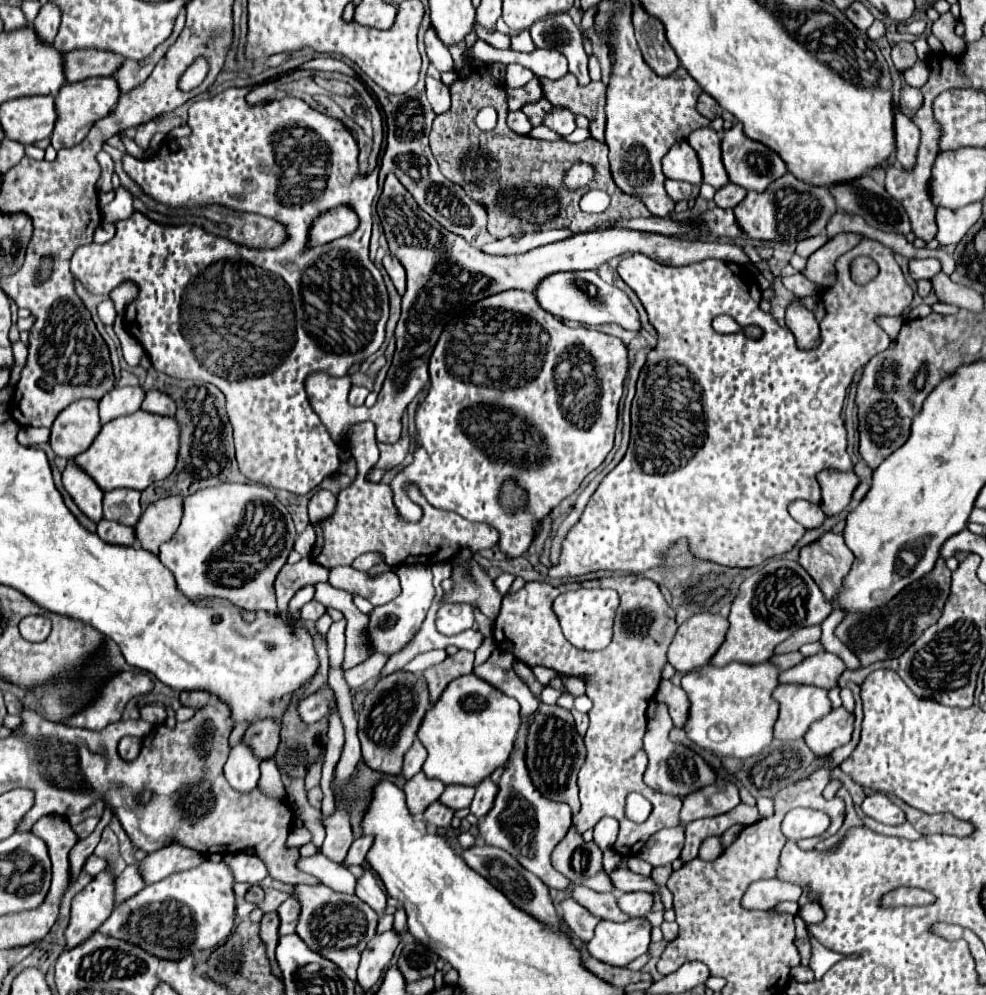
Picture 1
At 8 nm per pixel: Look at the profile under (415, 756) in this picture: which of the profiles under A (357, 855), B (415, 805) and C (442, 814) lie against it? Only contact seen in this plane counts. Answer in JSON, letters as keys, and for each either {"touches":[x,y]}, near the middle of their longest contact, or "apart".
{"A":"apart","B":{"touches":[414,775]},"C":"apart"}

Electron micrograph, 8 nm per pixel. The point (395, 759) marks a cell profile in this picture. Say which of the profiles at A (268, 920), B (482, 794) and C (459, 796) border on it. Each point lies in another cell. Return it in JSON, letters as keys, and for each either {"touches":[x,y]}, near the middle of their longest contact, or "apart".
{"A":"apart","B":"apart","C":"apart"}

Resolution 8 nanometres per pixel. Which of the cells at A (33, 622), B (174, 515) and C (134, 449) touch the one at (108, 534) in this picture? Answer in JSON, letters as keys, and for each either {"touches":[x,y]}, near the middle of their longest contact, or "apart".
{"A":"apart","B":{"touches":[135,535]},"C":"apart"}

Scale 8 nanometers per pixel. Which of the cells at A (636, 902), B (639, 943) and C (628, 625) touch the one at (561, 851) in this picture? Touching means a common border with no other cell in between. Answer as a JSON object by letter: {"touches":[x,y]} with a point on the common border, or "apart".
{"A":"apart","B":"apart","C":{"touches":[577,829]}}

